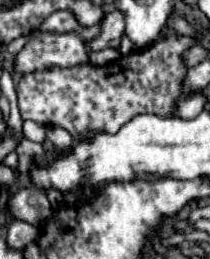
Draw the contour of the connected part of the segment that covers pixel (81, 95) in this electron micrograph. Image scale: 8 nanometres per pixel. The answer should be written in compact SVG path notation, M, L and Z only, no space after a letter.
M167 36L161 42L155 42L153 46L147 46L143 50L137 50L129 56L123 56L121 62L107 66L75 66L75 68L51 68L45 72L33 72L25 74L17 86L17 98L19 98L19 110L23 120L35 120L41 126L63 126L73 138L91 136L95 130L105 130L109 134L115 134L125 122L129 122L133 116L149 112L157 116L173 116L173 106L177 100L187 98L181 94L179 86L185 78L185 64L181 62L181 54L193 46L191 38L185 36Z

